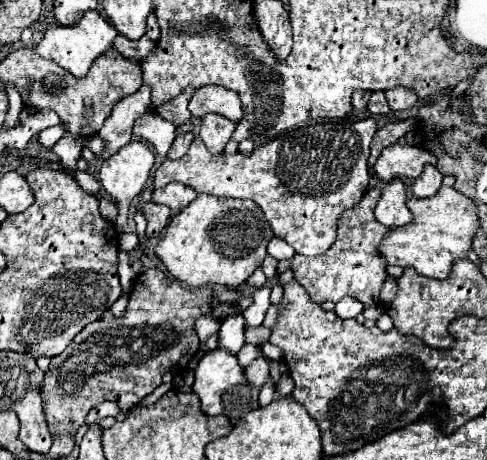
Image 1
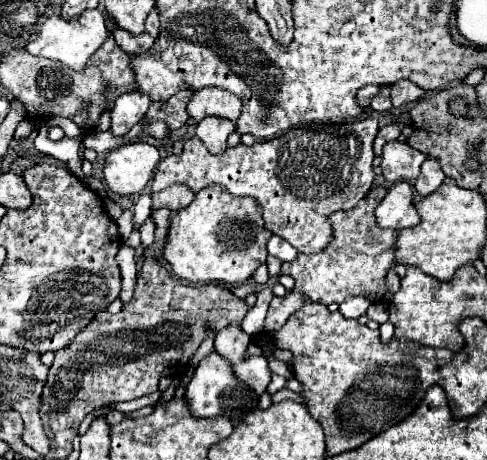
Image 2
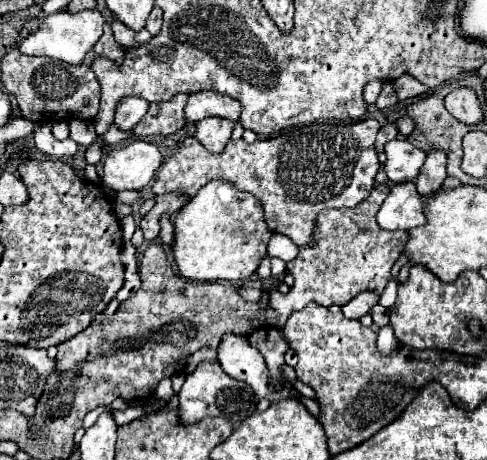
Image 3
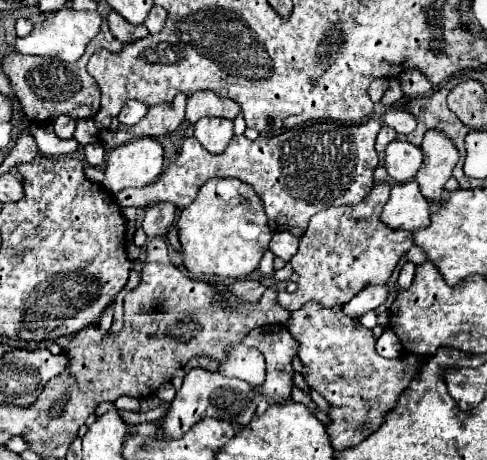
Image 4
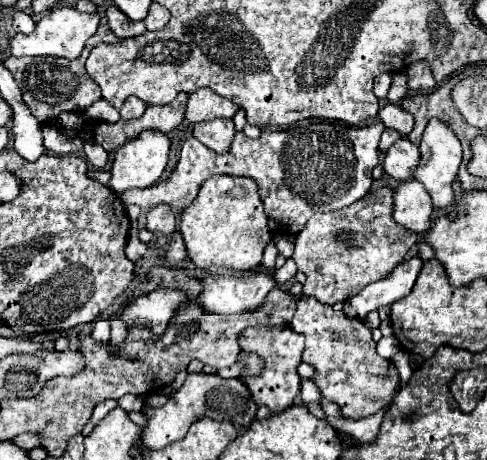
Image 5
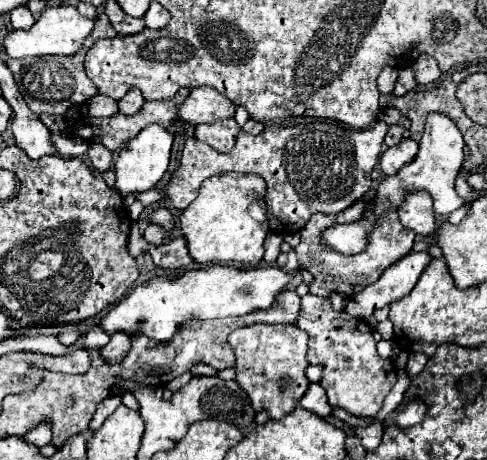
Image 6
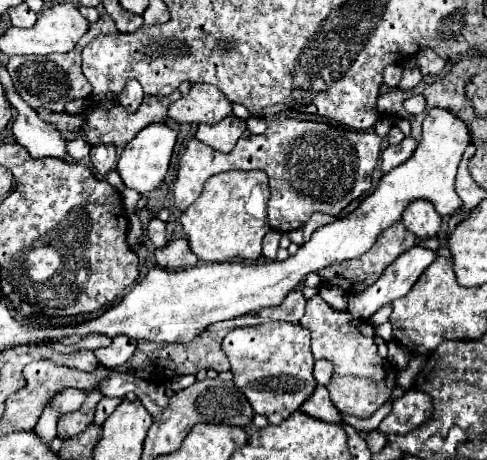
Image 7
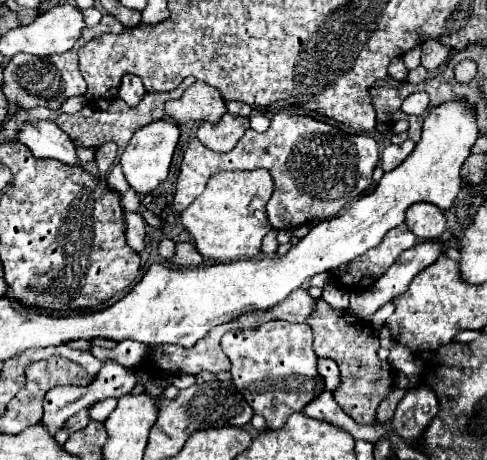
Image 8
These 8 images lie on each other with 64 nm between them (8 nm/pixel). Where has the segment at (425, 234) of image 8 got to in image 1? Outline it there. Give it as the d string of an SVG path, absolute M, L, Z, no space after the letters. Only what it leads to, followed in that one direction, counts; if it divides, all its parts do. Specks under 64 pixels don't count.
M396 178L382 186L382 194L374 208L374 216L386 228L396 228L412 222L412 214L406 208L406 188L402 180Z

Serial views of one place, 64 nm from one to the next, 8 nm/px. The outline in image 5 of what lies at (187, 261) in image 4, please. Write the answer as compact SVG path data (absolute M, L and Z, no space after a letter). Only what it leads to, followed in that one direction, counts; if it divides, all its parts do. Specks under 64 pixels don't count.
M238 176L208 178L202 184L196 200L180 214L180 234L184 238L186 254L198 270L222 266L222 268L230 268L230 270L238 270L238 272L250 272L260 266L262 252L268 246L268 242L272 240L272 232L268 228L268 216L264 214L264 204L258 196L256 182L252 178L238 178Z

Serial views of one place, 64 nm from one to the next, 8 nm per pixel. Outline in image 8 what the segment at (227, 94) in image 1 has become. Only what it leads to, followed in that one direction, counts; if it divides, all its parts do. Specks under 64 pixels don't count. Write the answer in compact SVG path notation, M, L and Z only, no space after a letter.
M194 82L180 100L166 104L166 116L178 124L186 122L216 122L226 114L226 100L222 94L204 82Z

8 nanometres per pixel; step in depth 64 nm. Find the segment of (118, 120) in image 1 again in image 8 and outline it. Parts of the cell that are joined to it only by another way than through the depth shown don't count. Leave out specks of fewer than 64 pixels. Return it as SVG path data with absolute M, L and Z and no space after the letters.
M124 76L120 88L118 88L118 98L122 98L130 108L138 106L138 102L142 100L142 96L146 94L144 86L140 84L138 76Z

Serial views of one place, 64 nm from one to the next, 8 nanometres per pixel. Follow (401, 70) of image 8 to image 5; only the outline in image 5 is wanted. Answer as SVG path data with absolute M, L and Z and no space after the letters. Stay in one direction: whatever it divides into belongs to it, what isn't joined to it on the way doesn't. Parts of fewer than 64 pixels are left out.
M388 72L378 74L378 76L374 78L374 96L376 96L376 98L386 98L386 92L388 92L388 88L390 88L390 82L392 82L392 76L390 76Z

